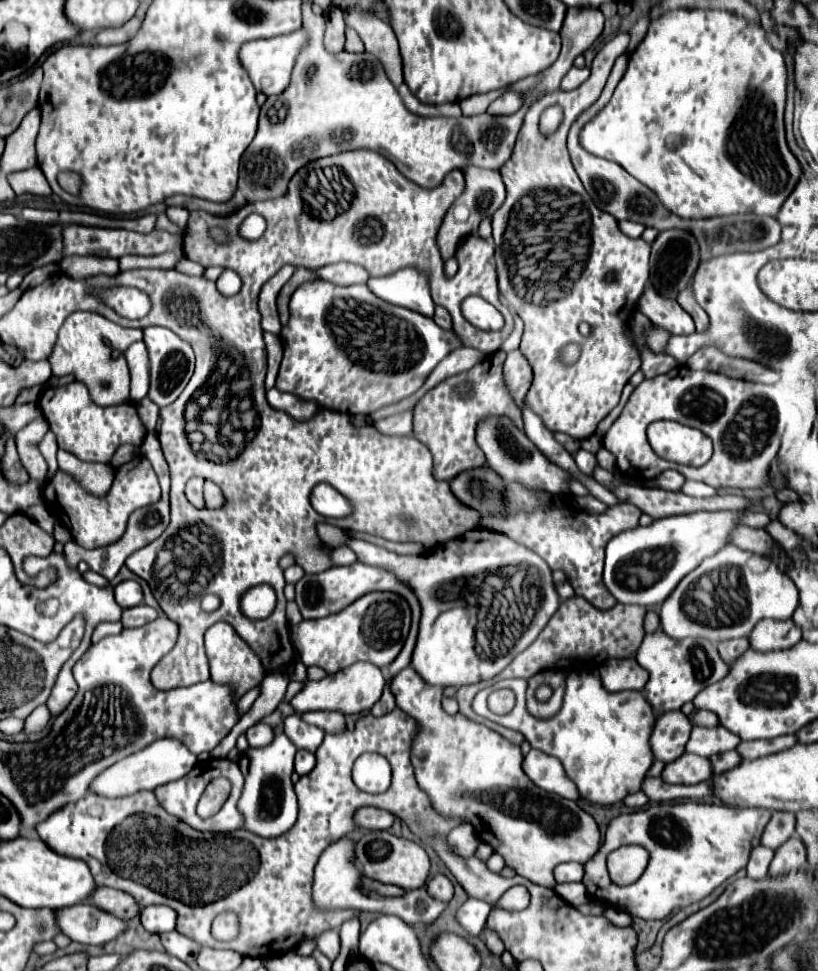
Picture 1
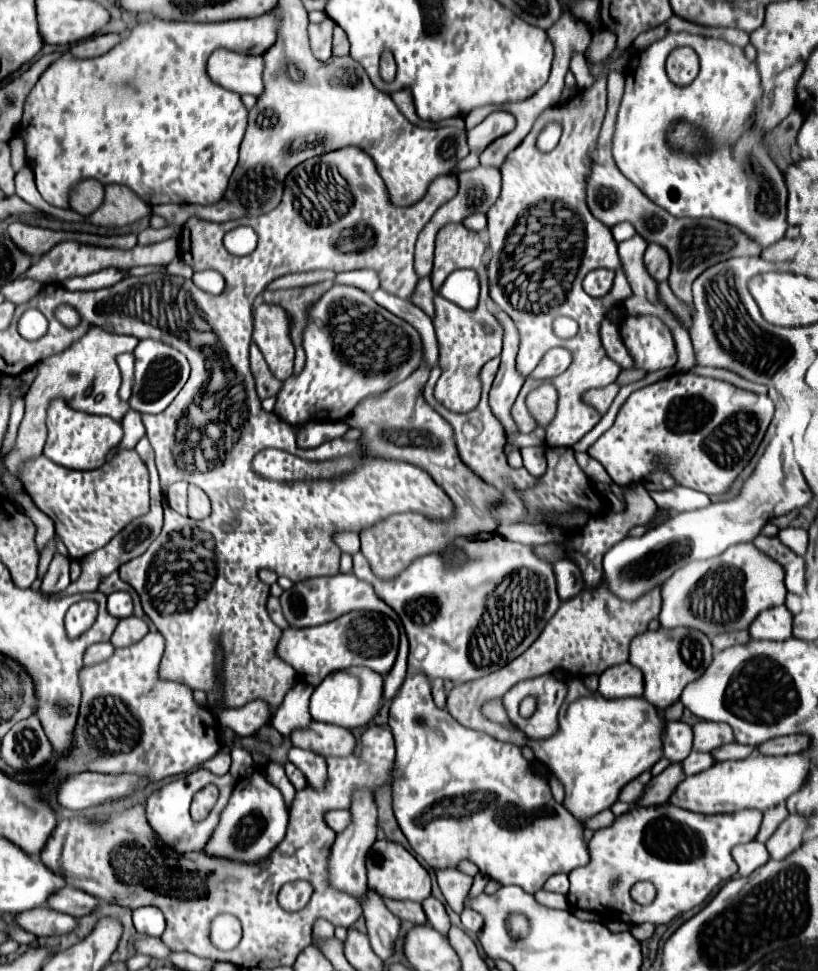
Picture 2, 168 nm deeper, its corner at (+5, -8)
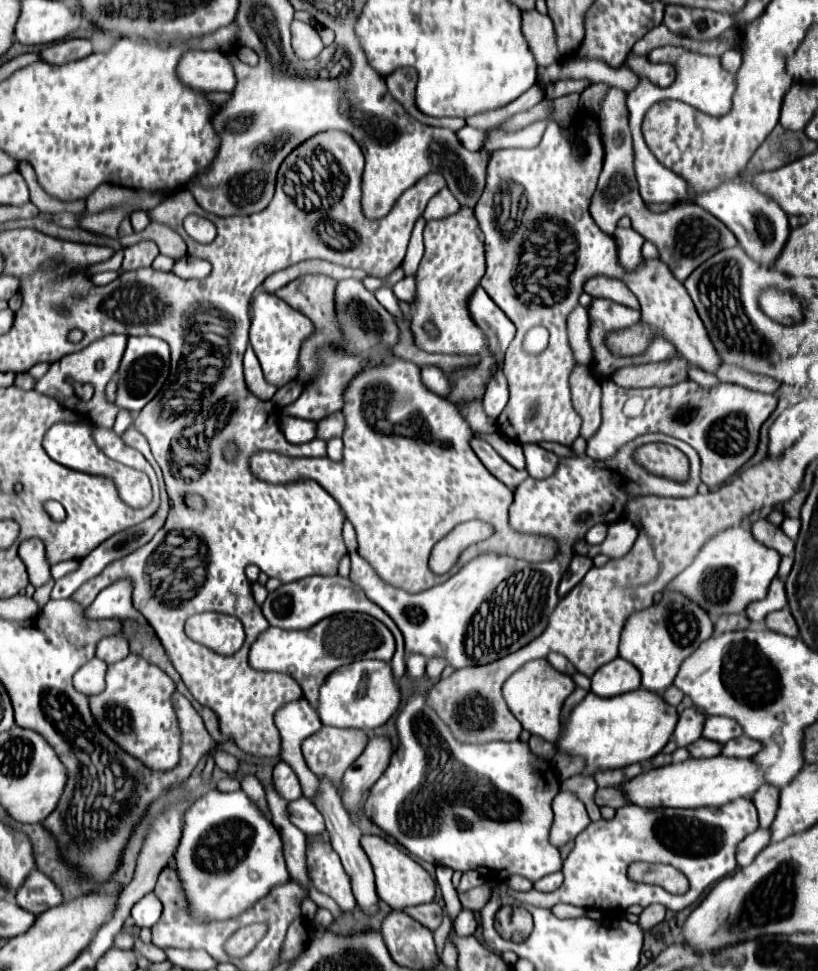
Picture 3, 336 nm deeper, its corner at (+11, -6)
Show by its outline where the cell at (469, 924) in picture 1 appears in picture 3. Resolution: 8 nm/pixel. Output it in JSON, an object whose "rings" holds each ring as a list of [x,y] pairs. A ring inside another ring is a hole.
{"rings":[[[462,908],[460,914],[458,914],[456,920],[454,920],[454,932],[456,932],[458,936],[470,936],[470,934],[474,934],[476,926],[478,926],[476,914],[474,914],[472,910]]]}

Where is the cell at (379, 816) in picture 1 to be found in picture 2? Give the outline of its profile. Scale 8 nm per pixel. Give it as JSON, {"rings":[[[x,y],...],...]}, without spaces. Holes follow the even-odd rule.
{"rings":[[[328,810],[324,812],[324,820],[334,832],[342,832],[350,824],[350,812],[348,810]]]}

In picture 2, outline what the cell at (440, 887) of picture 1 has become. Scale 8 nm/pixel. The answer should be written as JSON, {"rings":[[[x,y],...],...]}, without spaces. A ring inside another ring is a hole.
{"rings":[[[428,898],[428,900],[422,902],[422,906],[424,906],[424,912],[426,912],[426,916],[428,916],[430,926],[436,928],[438,932],[442,932],[444,938],[448,938],[450,918],[448,918],[448,914],[446,914],[444,904],[442,904],[440,900],[436,900],[436,898]]]}

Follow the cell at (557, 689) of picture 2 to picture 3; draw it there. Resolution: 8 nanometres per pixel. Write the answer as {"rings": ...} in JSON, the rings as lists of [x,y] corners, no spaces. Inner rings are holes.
{"rings":[[[532,660],[504,682],[502,694],[504,694],[504,700],[510,708],[510,712],[518,718],[518,722],[522,724],[524,730],[528,730],[530,734],[536,734],[548,742],[556,742],[560,736],[562,706],[574,688],[576,688],[576,684],[572,682],[572,678],[568,674],[554,670],[546,660]]]}

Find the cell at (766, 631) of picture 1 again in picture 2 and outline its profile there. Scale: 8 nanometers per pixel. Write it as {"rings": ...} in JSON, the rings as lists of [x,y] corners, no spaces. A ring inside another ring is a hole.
{"rings":[[[772,606],[750,624],[754,640],[788,640],[792,636],[792,614],[786,606]]]}

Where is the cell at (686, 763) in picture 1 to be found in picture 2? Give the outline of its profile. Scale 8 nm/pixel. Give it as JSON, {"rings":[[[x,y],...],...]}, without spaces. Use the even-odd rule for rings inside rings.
{"rings":[[[680,764],[668,766],[662,774],[654,776],[654,778],[646,784],[646,788],[644,788],[642,796],[638,798],[638,804],[636,804],[636,806],[658,806],[658,804],[668,802],[670,794],[674,792],[674,788],[676,788],[682,780],[684,780],[684,772],[682,772]]]}

